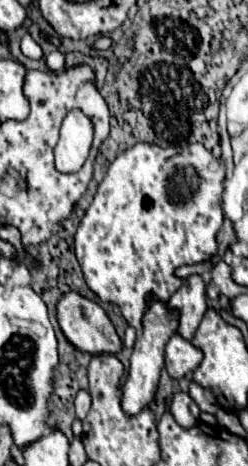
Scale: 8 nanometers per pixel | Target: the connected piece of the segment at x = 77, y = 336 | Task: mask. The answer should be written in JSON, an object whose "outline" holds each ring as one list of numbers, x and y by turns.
{"outline":[[69,292,65,296,61,296,59,304,57,304,57,320,59,326,63,330,63,334,67,336,67,340,79,348,81,352,89,352,89,354,117,354,123,350,123,342,117,336,111,320,107,318,107,314,103,312,103,308,91,300,87,300,85,296,77,294,77,292]]}

